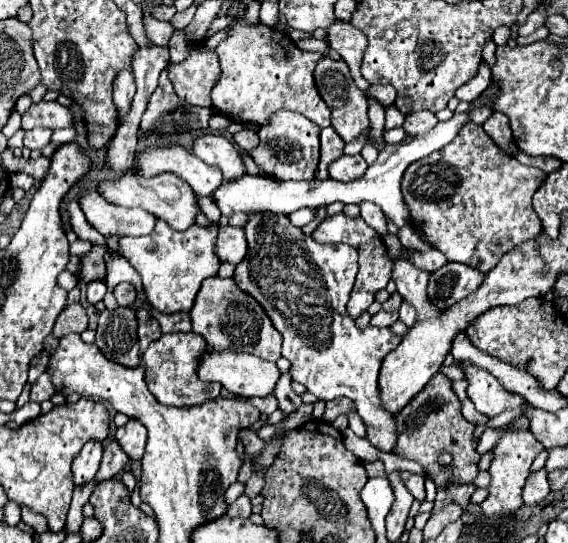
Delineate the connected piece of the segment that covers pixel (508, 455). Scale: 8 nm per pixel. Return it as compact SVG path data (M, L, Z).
M518 430L502 436L498 444L494 446L494 460L490 466L492 482L488 486L488 498L482 502L482 510L486 516L506 516L514 514L522 508L522 490L526 482L526 476L530 474L532 460L544 450L544 446L532 436L530 430Z

